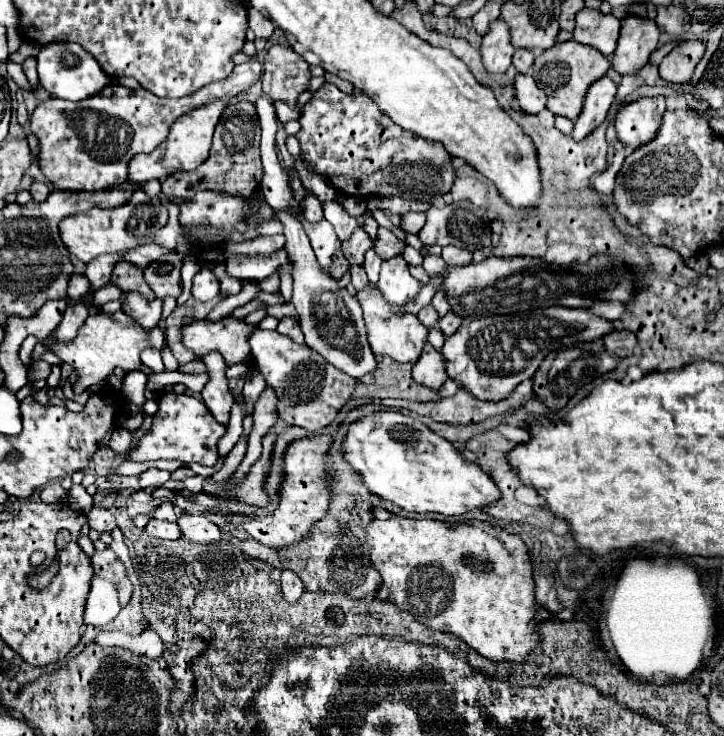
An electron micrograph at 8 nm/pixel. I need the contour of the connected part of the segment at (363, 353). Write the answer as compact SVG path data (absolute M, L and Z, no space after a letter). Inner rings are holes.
M282 211L282 213L276 213L284 225L284 237L286 237L286 253L288 253L288 261L292 265L292 277L294 277L294 297L292 297L292 303L300 315L300 327L304 331L304 337L306 337L306 345L314 351L318 351L328 363L332 363L334 367L338 367L340 371L348 373L350 377L354 379L360 379L362 375L366 373L372 373L376 369L376 357L368 345L368 337L366 337L366 329L364 329L364 319L362 319L362 309L360 309L360 303L346 291L338 285L336 279L332 279L328 273L322 271L320 263L316 261L316 255L310 247L310 241L304 233L304 227L298 223L296 217L292 217L290 213ZM330 291L330 293L336 293L342 297L342 303L346 305L346 311L348 311L348 321L340 321L340 323L334 323L334 313L330 309L330 305L326 305L322 299L324 299L324 293Z

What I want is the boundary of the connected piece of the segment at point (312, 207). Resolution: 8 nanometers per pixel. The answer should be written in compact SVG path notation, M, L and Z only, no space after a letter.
M306 191L302 203L304 203L304 217L308 217L310 223L318 223L322 219L322 205L318 197L312 191Z

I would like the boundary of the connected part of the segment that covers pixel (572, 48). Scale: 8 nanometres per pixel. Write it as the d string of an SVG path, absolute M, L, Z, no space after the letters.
M566 41L566 43L556 43L552 49L546 49L542 55L534 59L532 77L536 85L546 93L548 109L554 115L562 115L576 121L582 111L588 87L600 77L604 77L608 67L610 67L608 59L600 55L596 49L576 43L576 41Z

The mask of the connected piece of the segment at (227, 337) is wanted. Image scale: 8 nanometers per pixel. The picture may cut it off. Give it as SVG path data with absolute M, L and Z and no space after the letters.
M226 317L222 321L196 321L182 329L184 345L194 351L198 357L208 355L210 351L218 351L226 365L246 363L250 359L248 333L258 325L248 325L242 319Z

